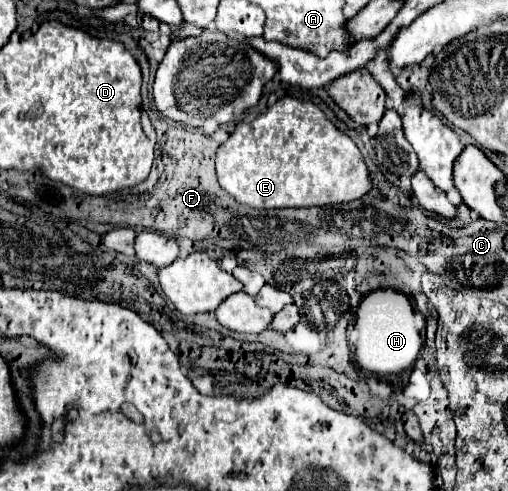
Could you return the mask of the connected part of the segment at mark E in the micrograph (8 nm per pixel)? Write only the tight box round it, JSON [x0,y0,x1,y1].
[217,96,373,208]

